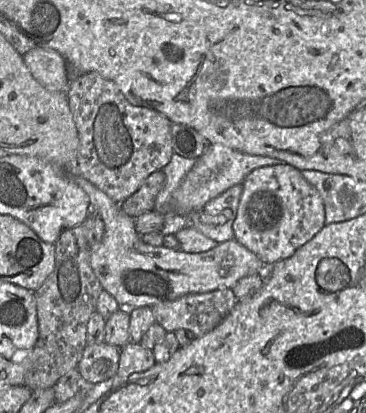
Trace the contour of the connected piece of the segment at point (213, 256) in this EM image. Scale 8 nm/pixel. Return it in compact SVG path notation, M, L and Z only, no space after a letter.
M74 176L73 180L83 189L83 191L89 196L90 198L90 204L91 204L91 212L93 211L94 214L99 216L103 223L104 223L104 236L100 243L98 245L92 245L91 246L91 256L90 256L90 265L98 278L100 284L102 285L103 289L106 290L109 294L111 294L116 301L119 303L119 305L123 308L133 309L138 307L153 307L154 305L165 302L165 301L173 301L178 299L181 296L184 296L186 294L191 293L206 293L210 291L214 291L217 289L222 288L230 288L232 289L233 286L236 284L238 280L240 280L243 277L253 275L253 274L260 274L263 278L263 283L265 278L269 274L269 269L271 265L266 266L253 252L248 250L246 247L241 245L238 241L235 239L228 240L222 243L219 243L216 247L201 253L186 253L181 250L173 250L164 246L152 246L150 244L145 243L140 234L135 229L135 223L134 223L134 217L131 217L127 215L122 209L121 205L114 202L110 197L108 197L104 192L99 190L96 186L94 186L92 183L90 183L88 180L84 179L80 176Z

